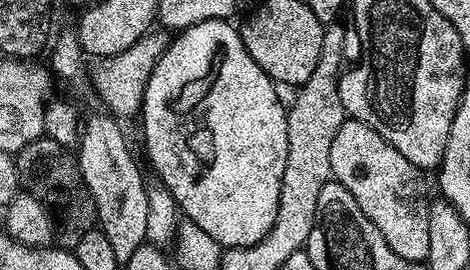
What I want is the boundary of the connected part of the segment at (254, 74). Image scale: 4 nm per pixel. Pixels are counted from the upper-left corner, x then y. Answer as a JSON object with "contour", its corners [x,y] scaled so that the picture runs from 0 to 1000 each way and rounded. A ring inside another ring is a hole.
{"contour":[[[447,70],[428,78],[409,100],[387,104],[366,141],[343,226],[334,226],[309,315],[300,444],[304,441],[304,544],[313,556],[313,589],[321,600],[323,626],[338,644],[336,674],[353,693],[355,711],[372,733],[372,756],[381,767],[383,785],[445,863],[453,893],[466,900],[474,922],[538,911],[543,896],[555,893],[579,848],[583,804],[589,796],[591,719],[598,711],[598,663],[606,641],[609,556],[615,526],[611,526],[609,489],[613,400],[594,370],[594,352],[585,333],[589,333],[587,311],[523,189],[515,159],[511,104],[498,81],[479,70]]]}

